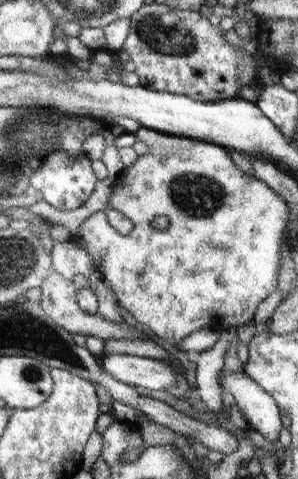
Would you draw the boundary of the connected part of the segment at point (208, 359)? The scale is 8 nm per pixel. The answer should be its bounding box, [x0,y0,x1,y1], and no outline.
[194,328,238,410]

